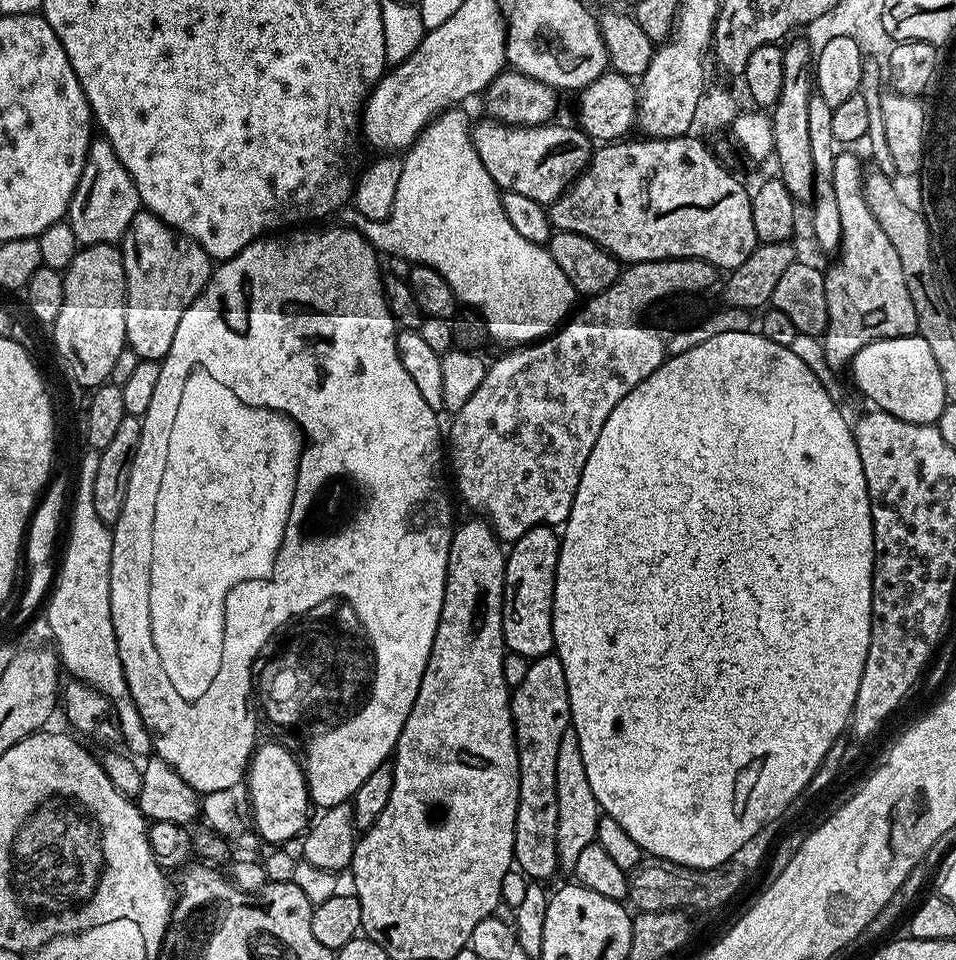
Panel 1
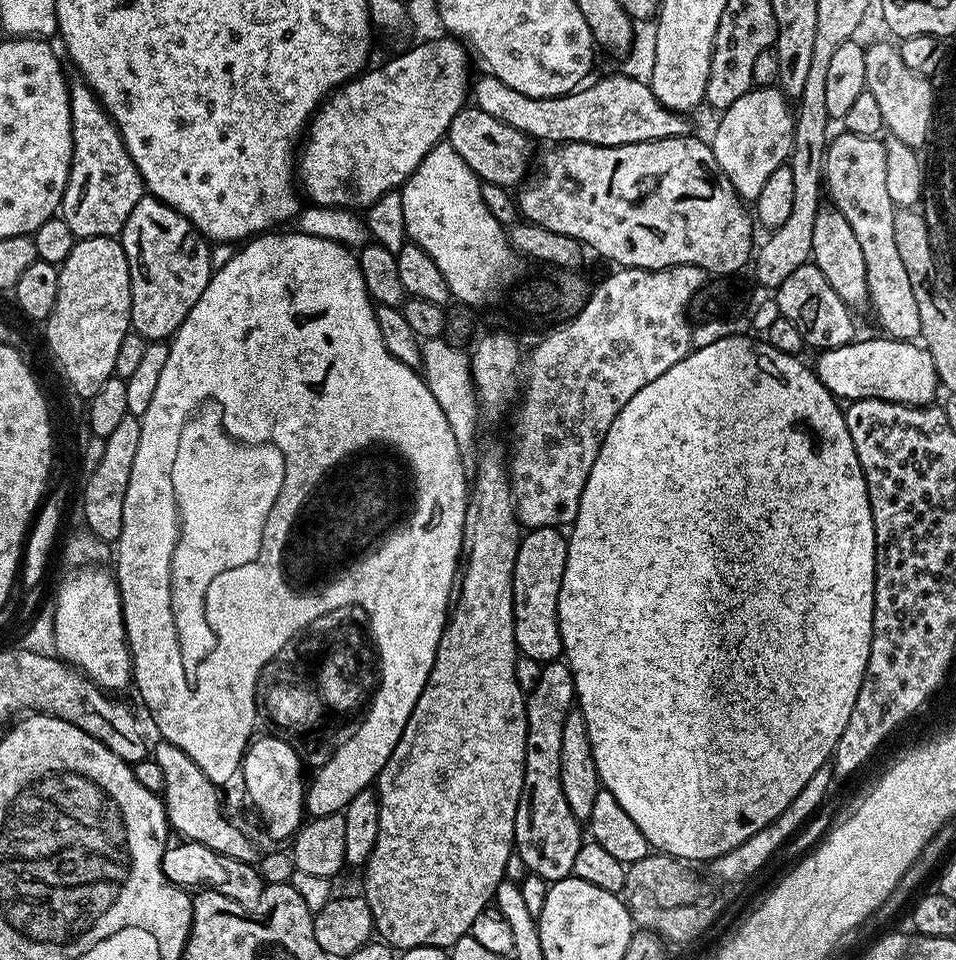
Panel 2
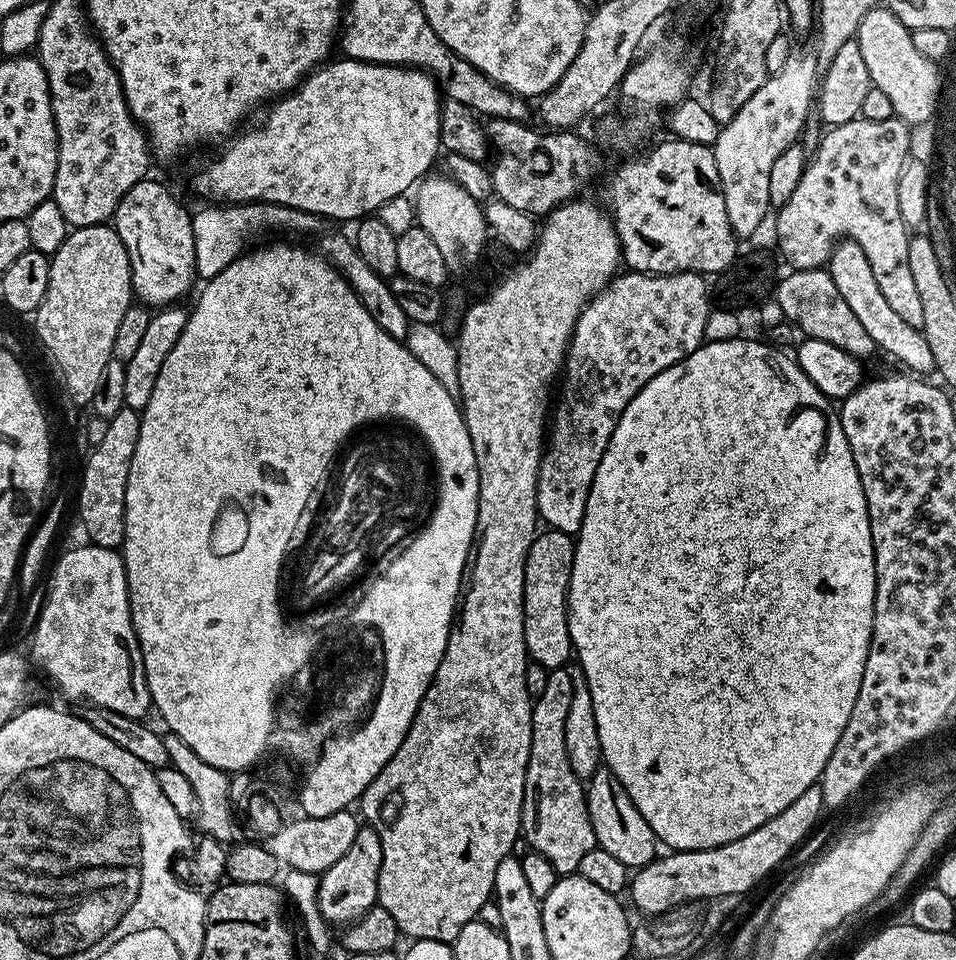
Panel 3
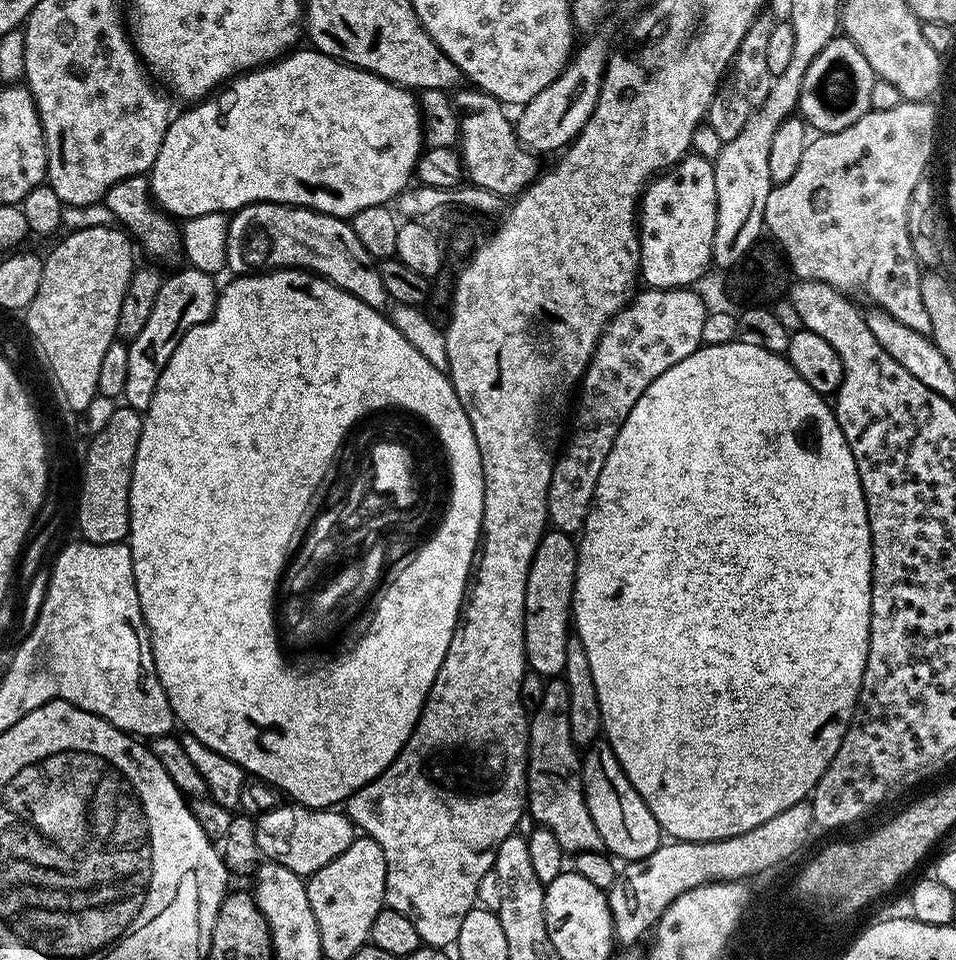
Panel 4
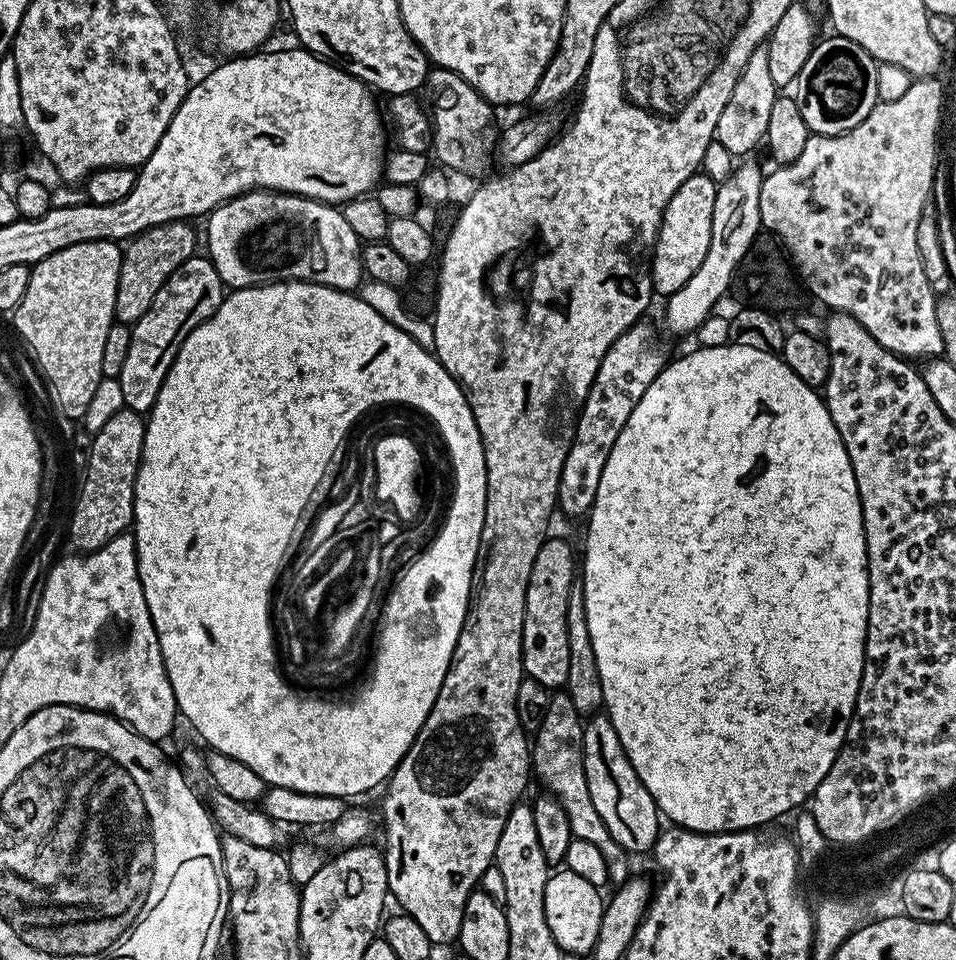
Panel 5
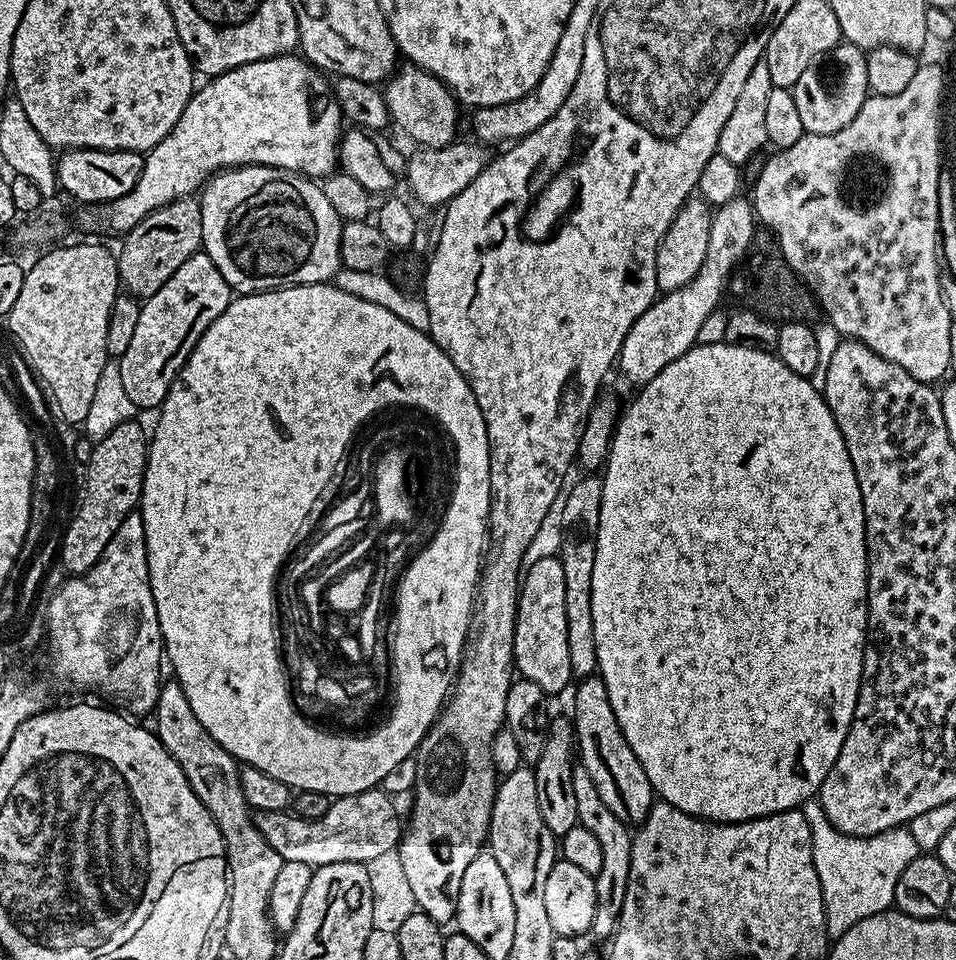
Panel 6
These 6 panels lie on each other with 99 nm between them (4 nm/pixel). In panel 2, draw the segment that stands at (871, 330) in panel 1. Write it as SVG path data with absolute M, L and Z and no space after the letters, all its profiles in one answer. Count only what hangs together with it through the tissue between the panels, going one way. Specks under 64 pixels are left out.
M841 131L840 136L833 135L831 137L828 152L824 156L824 184L826 192L832 195L831 203L846 218L846 222L850 222L850 230L854 230L854 234L858 234L858 246L862 246L862 258L866 262L866 274L868 275L868 300L870 308L876 311L876 320L885 328L887 335L892 338L916 338L920 334L920 323L918 322L918 302L914 302L914 290L910 287L910 277L906 274L906 266L902 266L902 257L898 254L898 245L894 243L894 214L896 213L896 205L890 202L890 193L886 191L886 150L884 149L883 139L874 136L859 136L853 132Z

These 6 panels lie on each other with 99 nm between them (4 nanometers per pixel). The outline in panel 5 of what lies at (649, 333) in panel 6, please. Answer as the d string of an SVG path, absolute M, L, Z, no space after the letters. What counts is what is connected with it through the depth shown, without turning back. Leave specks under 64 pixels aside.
M740 162L735 165L732 169L732 173L727 176L726 179L717 187L716 197L714 198L714 226L712 227L712 233L710 234L710 250L706 250L706 258L702 258L702 266L698 266L698 270L694 270L694 278L690 278L690 282L686 282L686 286L682 286L682 290L678 290L674 295L667 297L663 301L664 304L664 324L663 327L673 332L676 336L684 336L687 334L695 333L696 329L702 326L702 322L707 316L713 315L716 303L723 298L724 295L729 295L732 286L732 276L736 272L737 266L742 262L742 258L750 250L750 246L753 242L758 239L762 232L762 225L760 223L760 195L762 194L762 182L764 181L765 173L760 172L760 168L756 164L744 164L748 162Z

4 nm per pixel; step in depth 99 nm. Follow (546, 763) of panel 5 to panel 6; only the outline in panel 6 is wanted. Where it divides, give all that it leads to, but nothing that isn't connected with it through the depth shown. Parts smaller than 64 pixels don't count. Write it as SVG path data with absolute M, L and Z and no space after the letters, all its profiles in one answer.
M573 767L572 773L574 774L574 798L578 802L578 823L586 830L590 830L594 838L598 838L598 843L602 845L602 858L604 859L602 870L594 878L596 901L594 902L594 922L590 932L598 939L607 941L616 935L616 927L622 914L622 902L626 902L633 833L629 825L614 818L614 813L608 809L606 802L602 802L602 797L598 795L598 790L594 790L594 782L584 767Z

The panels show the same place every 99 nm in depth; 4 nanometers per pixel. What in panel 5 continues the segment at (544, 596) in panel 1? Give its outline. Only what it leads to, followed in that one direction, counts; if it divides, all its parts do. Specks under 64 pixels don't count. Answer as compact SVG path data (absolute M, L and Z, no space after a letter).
M545 539L544 545L538 550L538 558L534 558L534 570L530 570L530 582L526 586L526 614L522 622L522 662L524 663L524 674L534 678L534 682L542 682L549 690L560 690L567 685L570 674L570 638L566 634L566 606L570 602L570 590L578 580L578 556L572 553L572 548L564 540Z

